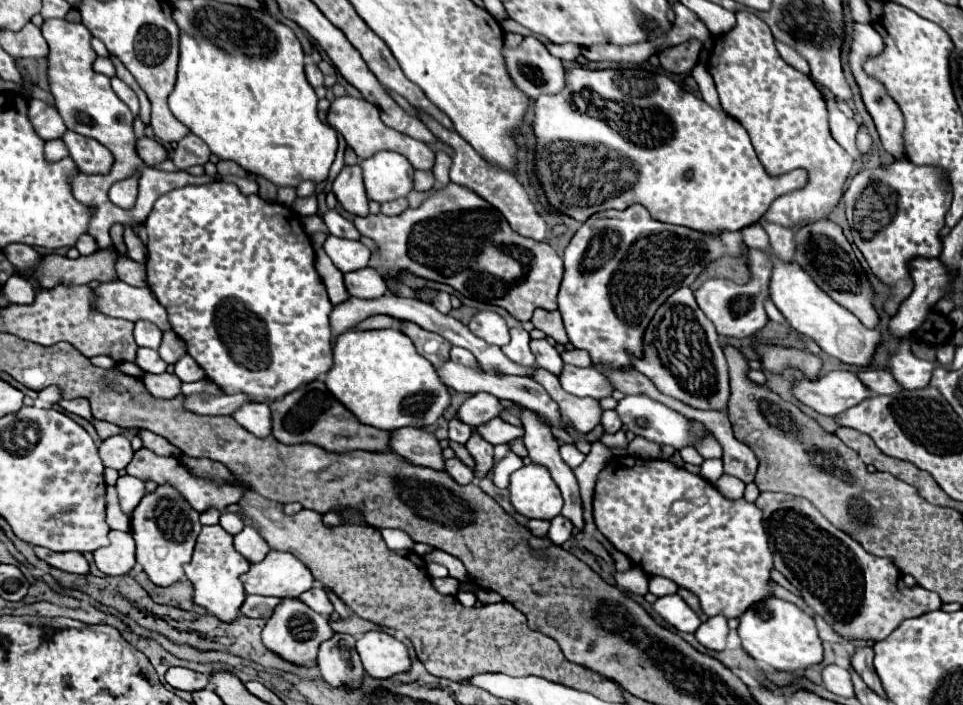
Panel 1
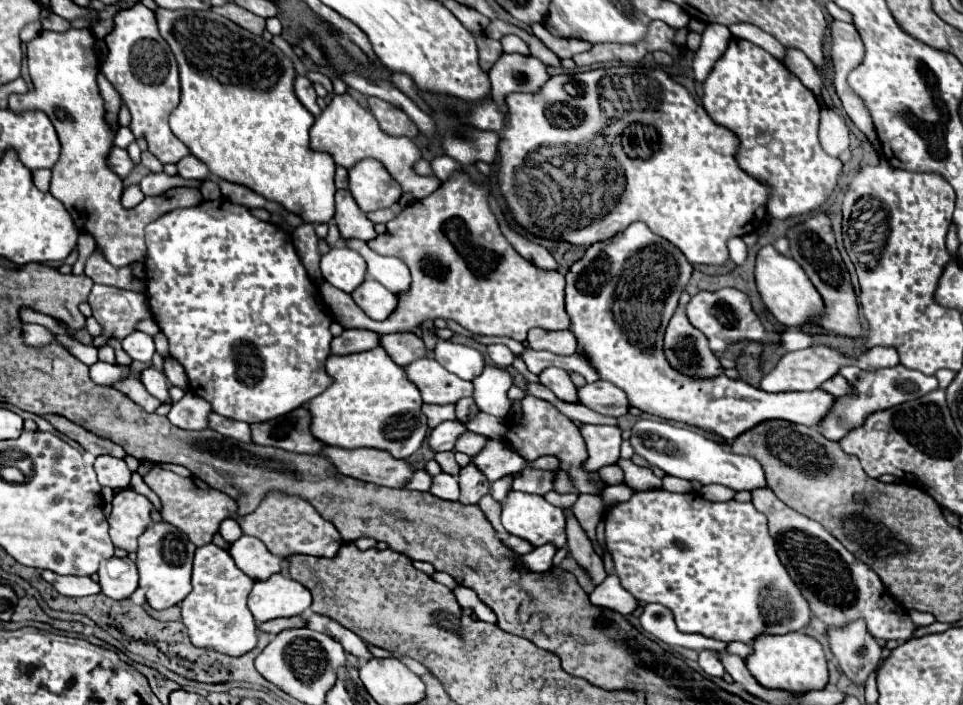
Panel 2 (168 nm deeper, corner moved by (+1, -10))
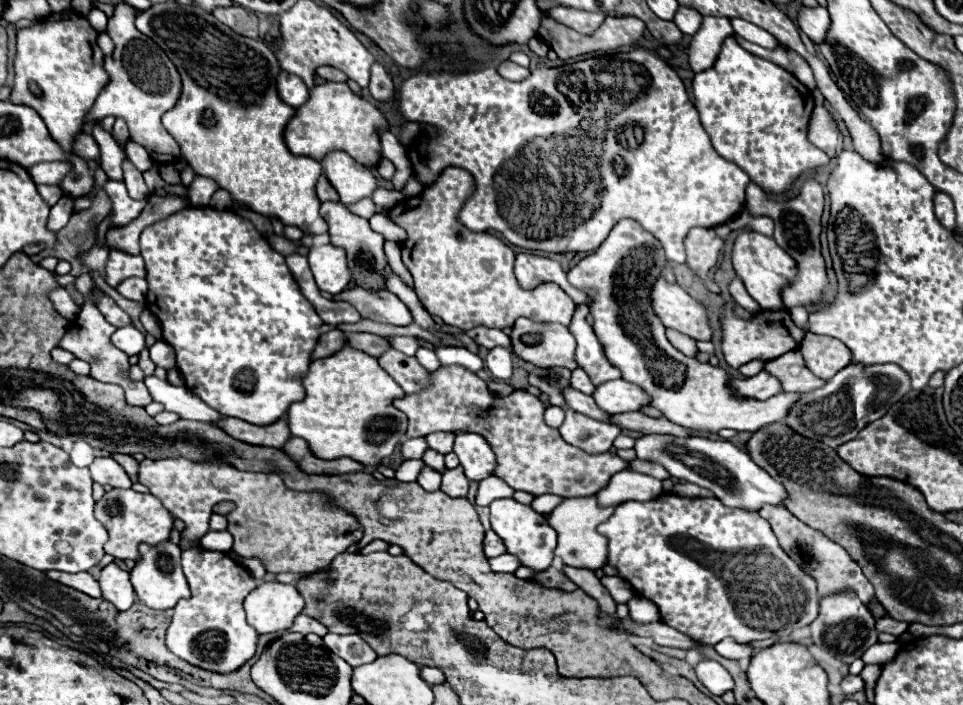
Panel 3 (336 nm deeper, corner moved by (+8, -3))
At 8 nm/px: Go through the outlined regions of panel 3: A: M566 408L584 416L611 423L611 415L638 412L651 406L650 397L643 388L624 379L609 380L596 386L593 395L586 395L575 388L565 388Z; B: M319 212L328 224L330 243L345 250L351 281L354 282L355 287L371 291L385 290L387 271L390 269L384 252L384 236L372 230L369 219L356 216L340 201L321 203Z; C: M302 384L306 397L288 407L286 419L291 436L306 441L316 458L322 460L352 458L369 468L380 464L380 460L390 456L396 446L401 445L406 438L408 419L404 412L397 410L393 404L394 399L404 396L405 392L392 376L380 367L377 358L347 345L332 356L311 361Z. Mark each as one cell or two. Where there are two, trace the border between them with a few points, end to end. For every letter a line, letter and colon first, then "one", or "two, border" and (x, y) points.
A: two, border (593, 395), (594, 401), (607, 413), (611, 414)
B: one
C: one

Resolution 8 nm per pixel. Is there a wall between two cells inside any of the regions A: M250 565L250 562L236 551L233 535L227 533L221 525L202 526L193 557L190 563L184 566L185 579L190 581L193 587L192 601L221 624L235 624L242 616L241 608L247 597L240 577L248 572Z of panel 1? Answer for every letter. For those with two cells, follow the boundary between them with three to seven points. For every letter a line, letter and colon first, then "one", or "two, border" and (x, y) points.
A: one

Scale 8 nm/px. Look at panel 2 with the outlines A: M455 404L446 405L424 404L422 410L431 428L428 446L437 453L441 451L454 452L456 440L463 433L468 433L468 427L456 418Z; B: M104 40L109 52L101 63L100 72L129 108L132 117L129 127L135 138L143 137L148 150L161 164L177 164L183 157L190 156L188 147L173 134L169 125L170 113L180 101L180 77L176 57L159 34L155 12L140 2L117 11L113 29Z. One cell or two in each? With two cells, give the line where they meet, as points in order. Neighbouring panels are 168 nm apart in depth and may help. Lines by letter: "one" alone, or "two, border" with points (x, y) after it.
A: two, border (455, 417), (453, 420), (447, 419), (431, 429)
B: one

